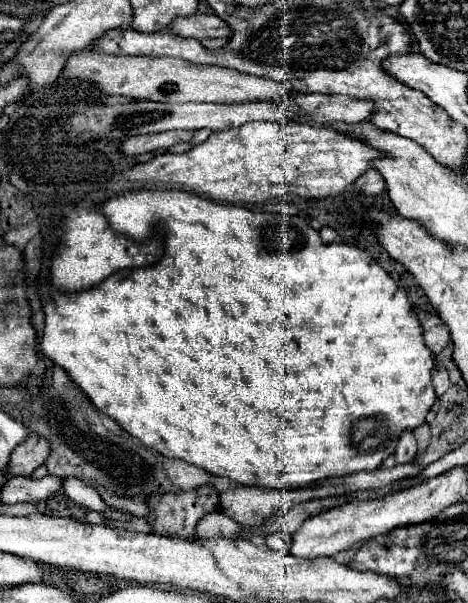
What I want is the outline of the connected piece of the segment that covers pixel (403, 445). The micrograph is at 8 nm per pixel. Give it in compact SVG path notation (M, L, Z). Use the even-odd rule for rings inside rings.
M407 431L397 441L397 451L395 451L397 463L413 463L415 455L417 455L417 439L415 439L413 431Z

